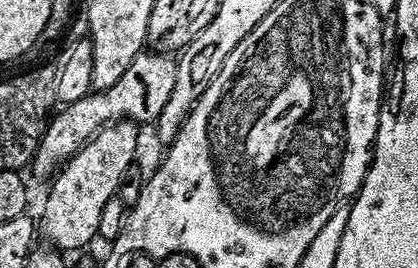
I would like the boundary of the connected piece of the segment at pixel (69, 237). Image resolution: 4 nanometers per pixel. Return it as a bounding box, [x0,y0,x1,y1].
[40,121,138,252]

